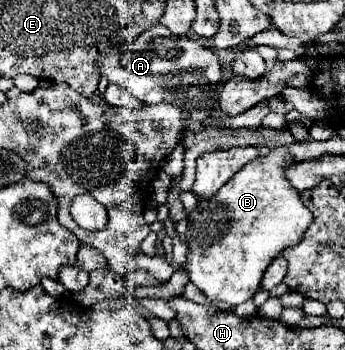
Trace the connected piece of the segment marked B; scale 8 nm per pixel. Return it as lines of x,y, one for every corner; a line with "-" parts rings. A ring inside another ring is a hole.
272,150
268,156
260,156
236,172
236,176
220,190
212,200
198,200
196,208
188,214
186,242
190,246
184,268
190,274
190,282
210,300
224,302
228,306
250,300
260,288
264,268
276,258
282,248
298,244
312,222
312,212
300,202
300,194
284,176
284,166
292,164
294,158
286,150

